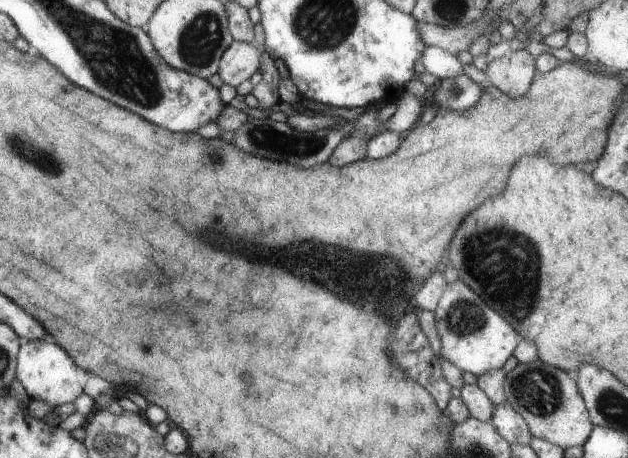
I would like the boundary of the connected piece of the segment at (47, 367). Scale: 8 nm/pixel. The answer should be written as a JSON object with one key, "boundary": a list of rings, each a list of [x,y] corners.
{"boundary":[[[51,335],[44,339],[23,342],[16,361],[16,379],[25,388],[32,400],[45,401],[49,406],[57,407],[75,402],[83,393],[83,383],[77,379],[77,365],[71,355],[53,341]]]}

